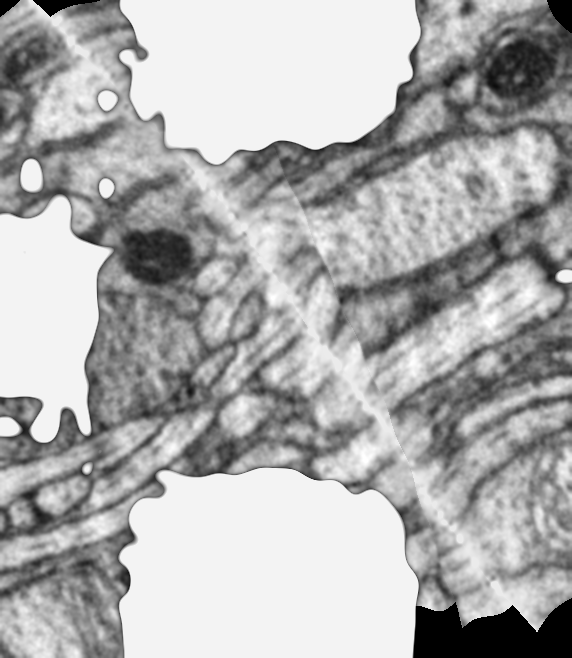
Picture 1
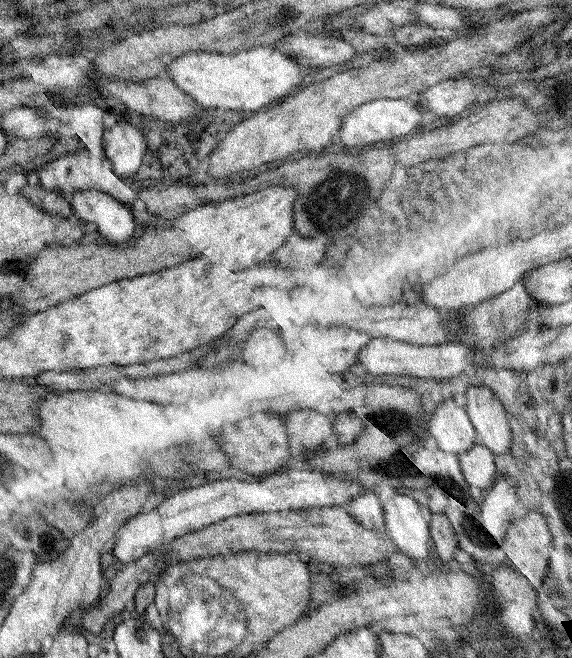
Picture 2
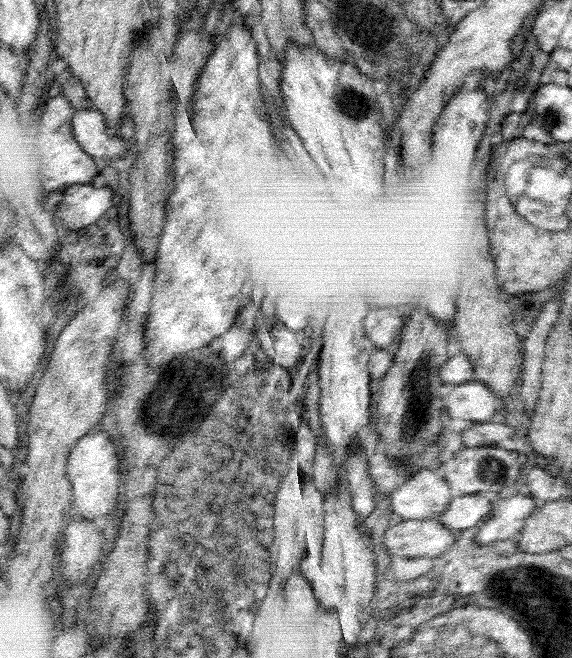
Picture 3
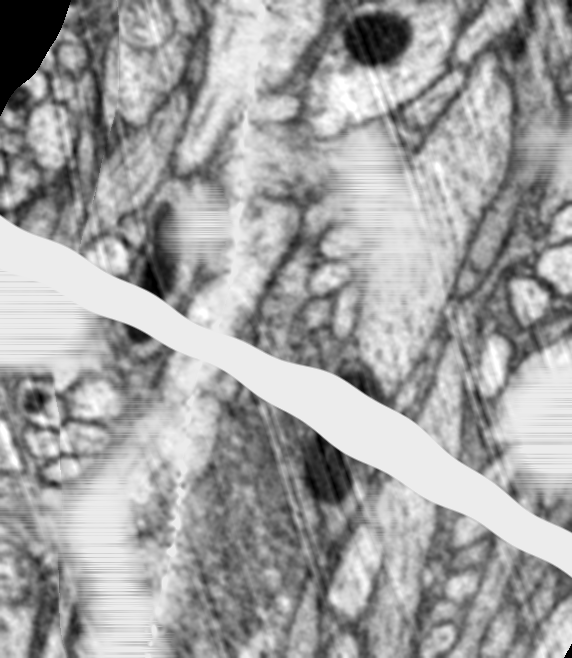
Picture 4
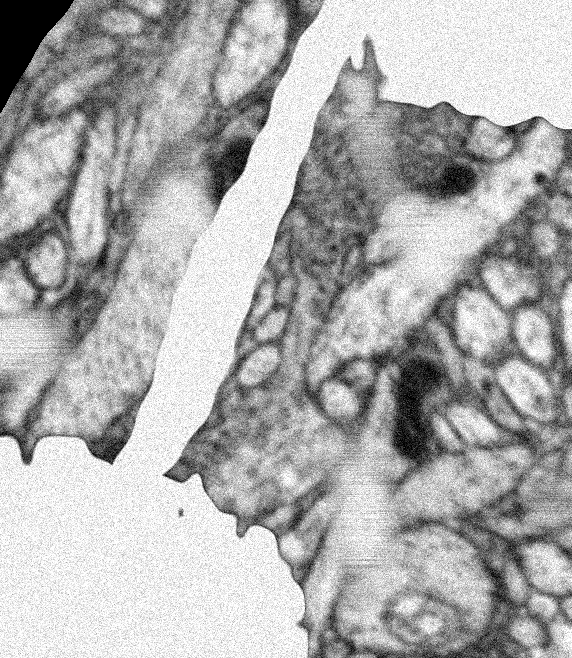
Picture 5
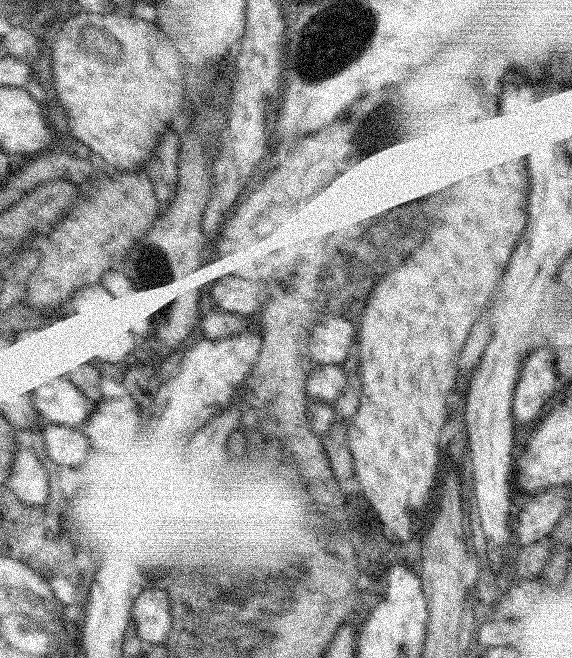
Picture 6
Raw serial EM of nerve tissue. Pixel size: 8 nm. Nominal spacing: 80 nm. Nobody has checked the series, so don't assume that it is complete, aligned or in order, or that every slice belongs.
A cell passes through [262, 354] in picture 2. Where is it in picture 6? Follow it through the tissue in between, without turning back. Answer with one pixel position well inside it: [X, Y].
[332, 340]

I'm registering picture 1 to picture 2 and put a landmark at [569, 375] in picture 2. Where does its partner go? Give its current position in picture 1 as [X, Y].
[88, 553]

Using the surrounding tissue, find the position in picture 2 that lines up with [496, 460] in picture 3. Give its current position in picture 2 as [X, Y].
[474, 534]

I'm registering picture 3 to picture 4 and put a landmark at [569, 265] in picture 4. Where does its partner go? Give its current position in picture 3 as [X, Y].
[58, 165]

